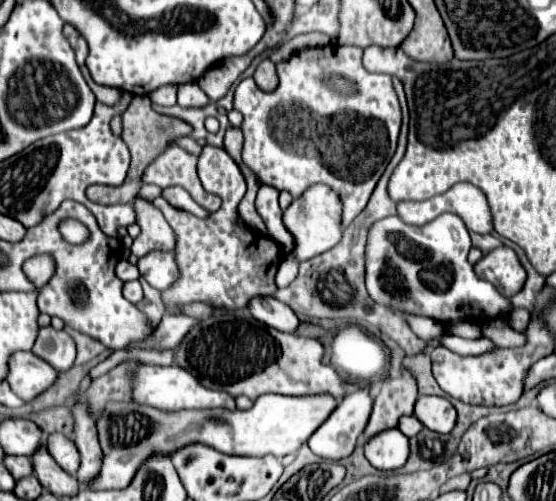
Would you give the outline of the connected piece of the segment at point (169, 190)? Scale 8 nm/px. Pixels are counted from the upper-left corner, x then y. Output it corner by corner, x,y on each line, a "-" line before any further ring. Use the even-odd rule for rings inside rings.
166,187
164,193
162,193
162,197
164,197
170,205
180,207
180,209
186,209
186,211
190,211
190,213
196,213
198,217
208,215
208,211
204,211
204,209
188,195
188,191
184,191
182,187

